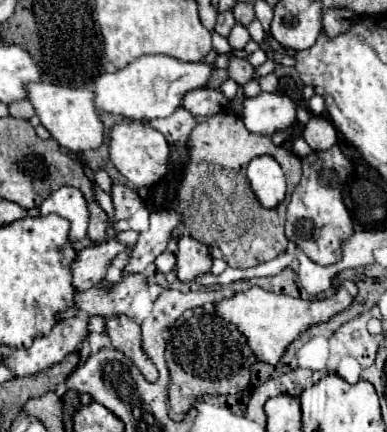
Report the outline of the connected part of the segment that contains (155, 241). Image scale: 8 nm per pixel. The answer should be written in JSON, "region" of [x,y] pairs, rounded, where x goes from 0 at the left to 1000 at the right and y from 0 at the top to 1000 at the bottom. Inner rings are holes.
{"region":[[[403,488],[388,498],[388,530],[362,539],[315,637],[326,632],[367,632],[398,600],[424,586],[444,530],[470,512],[460,488]]]}

